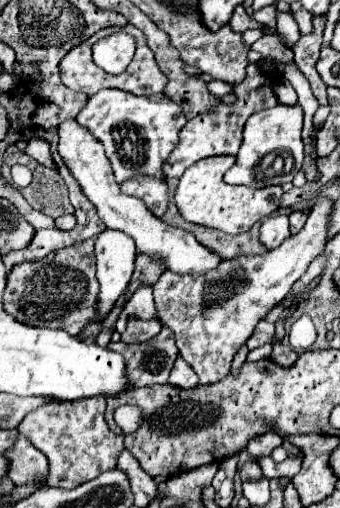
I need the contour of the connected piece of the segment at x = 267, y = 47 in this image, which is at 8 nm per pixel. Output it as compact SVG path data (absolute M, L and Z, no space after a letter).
M263 34L255 44L251 44L251 50L259 52L263 59L271 57L277 62L289 62L293 58L293 51L291 48L287 48L285 44L281 42L279 36L273 34L273 36L267 36Z

